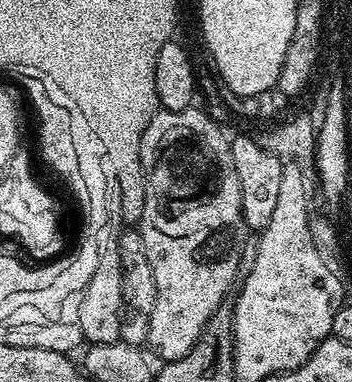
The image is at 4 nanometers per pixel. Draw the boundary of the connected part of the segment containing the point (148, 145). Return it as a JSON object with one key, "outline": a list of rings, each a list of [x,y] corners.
{"outline":[[[198,108],[190,110],[160,109],[153,116],[153,120],[149,120],[149,124],[141,136],[139,155],[141,156],[141,164],[143,165],[145,193],[143,194],[143,214],[139,217],[137,229],[141,240],[145,244],[145,256],[149,256],[149,268],[153,268],[153,281],[157,283],[157,300],[153,304],[153,320],[149,320],[149,336],[147,340],[156,359],[166,363],[179,360],[186,353],[190,352],[193,346],[197,344],[197,340],[201,336],[206,322],[217,311],[223,298],[228,297],[232,293],[233,287],[239,278],[237,268],[238,260],[241,257],[241,248],[245,245],[249,231],[245,224],[245,216],[241,212],[241,180],[237,180],[237,168],[233,168],[231,143],[228,135],[223,135],[222,128],[205,111],[198,110]]]}

